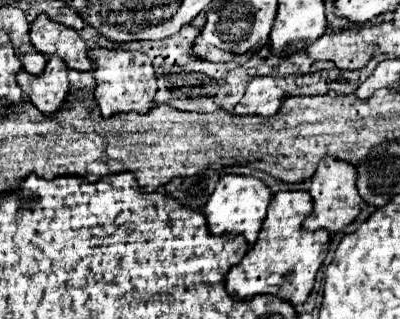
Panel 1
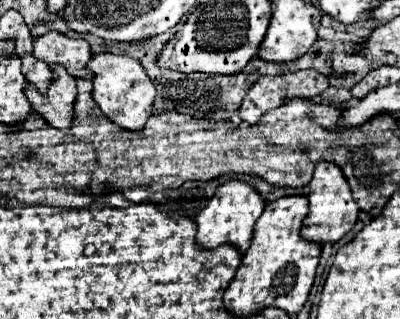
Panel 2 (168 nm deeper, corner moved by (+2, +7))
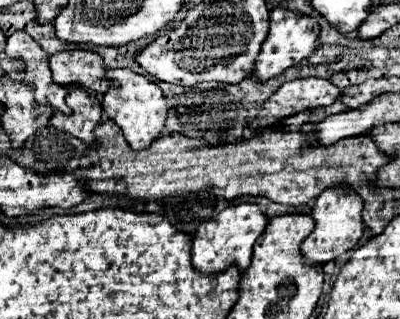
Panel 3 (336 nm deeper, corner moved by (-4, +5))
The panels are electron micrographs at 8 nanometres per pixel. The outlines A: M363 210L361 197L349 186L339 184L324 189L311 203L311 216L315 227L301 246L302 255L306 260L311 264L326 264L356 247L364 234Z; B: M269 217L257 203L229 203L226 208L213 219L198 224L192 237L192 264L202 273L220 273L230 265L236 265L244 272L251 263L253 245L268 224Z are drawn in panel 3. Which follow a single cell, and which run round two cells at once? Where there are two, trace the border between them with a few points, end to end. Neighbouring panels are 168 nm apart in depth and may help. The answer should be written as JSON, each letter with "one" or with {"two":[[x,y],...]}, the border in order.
{"A":"one","B":"one"}

